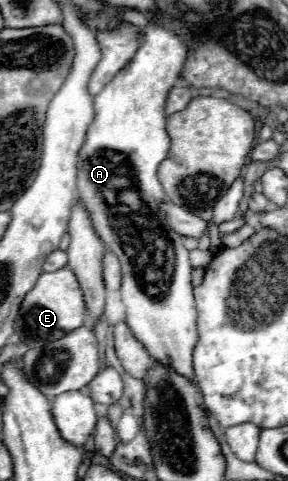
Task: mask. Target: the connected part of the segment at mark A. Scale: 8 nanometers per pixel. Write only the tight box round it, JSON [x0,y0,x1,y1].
[78,25,196,377]

